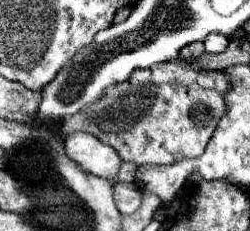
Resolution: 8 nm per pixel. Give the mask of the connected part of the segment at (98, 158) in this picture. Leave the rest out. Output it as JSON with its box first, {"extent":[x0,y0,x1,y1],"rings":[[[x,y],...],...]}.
{"extent":[64,132,123,182],"rings":[[[73,132],[65,136],[64,147],[67,156],[73,158],[85,172],[115,182],[123,160],[111,146],[103,144],[93,134]]]}

